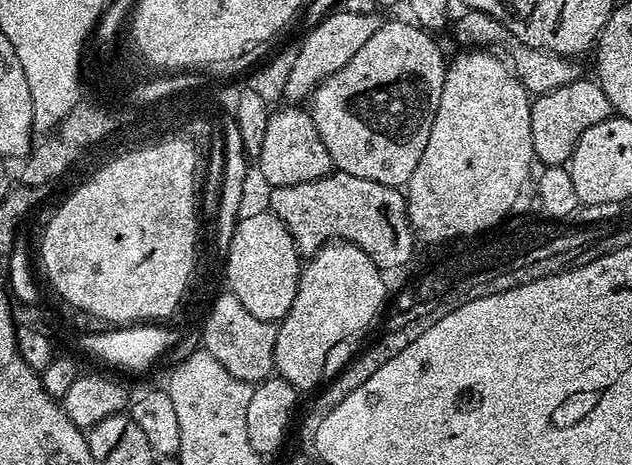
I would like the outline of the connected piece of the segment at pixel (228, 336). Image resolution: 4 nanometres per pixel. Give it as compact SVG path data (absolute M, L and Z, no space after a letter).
M223 290L207 312L207 321L203 324L202 347L213 354L213 358L217 358L217 362L221 362L221 366L233 374L233 378L241 378L254 386L272 375L275 366L275 330L276 325L272 321L249 314L249 310L241 306L241 298L237 298L230 290Z

